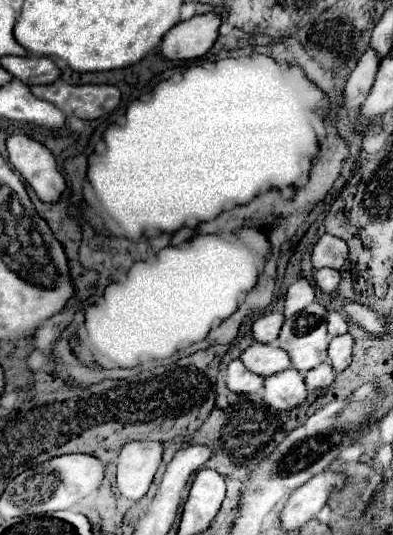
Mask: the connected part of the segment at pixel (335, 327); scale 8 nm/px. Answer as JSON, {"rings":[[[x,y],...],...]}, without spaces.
{"rings":[[[330,311],[328,313],[328,333],[332,337],[348,333],[348,319],[342,313],[338,313],[338,311]]]}

